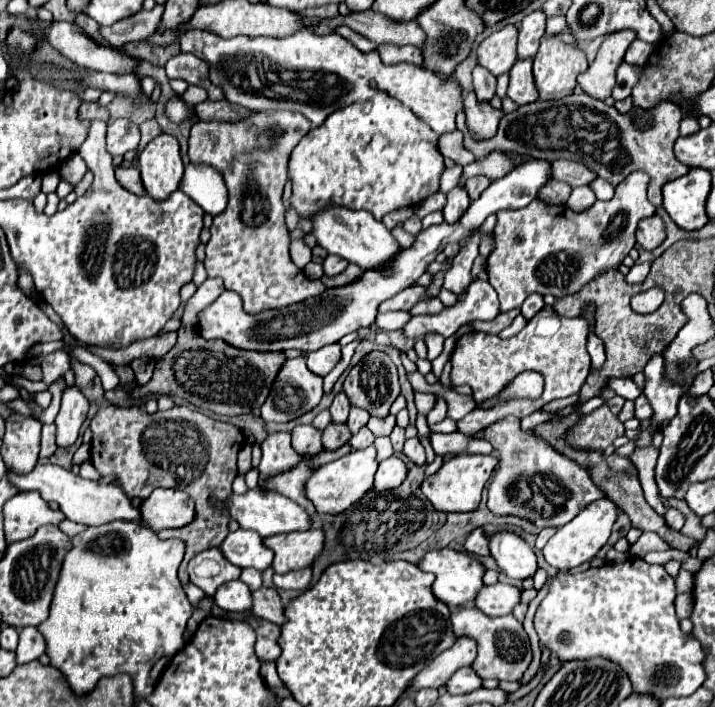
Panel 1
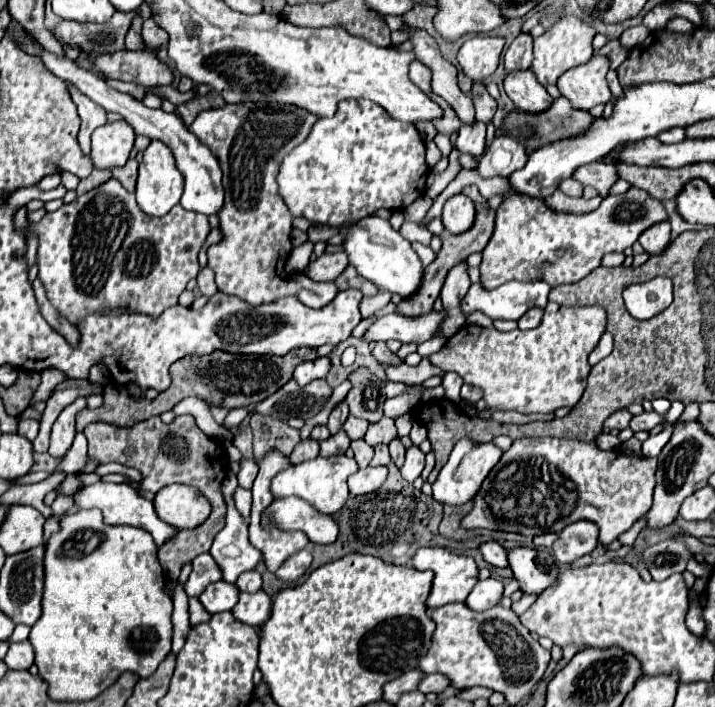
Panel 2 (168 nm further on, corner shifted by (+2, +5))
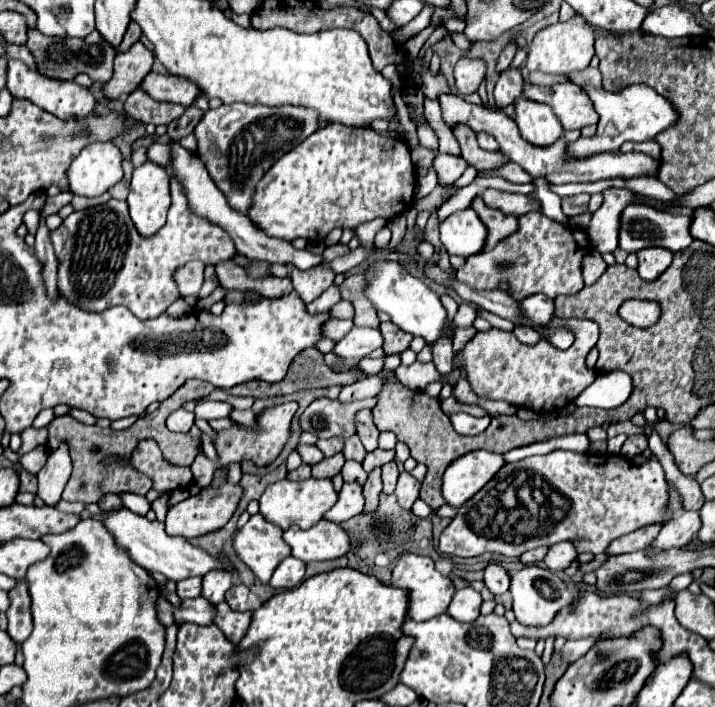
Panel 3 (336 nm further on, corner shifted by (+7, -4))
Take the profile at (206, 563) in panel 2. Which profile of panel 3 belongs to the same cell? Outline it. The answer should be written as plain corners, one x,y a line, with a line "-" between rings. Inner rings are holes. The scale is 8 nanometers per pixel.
189,577
177,583
177,595
181,599
189,597
199,597
201,595
201,577

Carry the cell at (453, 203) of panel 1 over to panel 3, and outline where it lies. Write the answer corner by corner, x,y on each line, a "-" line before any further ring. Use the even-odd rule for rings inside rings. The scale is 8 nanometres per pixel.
467,207
449,215
441,225
441,243
449,251
449,255
475,255
481,253
485,245
487,229
477,217
477,213

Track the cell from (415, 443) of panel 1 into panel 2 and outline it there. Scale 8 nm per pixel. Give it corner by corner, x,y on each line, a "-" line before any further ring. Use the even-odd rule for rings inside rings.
416,446
408,448
408,452
406,452
406,462
404,462
404,466
400,468
402,478
412,484
412,482
420,476
422,470
424,470
424,454
422,454

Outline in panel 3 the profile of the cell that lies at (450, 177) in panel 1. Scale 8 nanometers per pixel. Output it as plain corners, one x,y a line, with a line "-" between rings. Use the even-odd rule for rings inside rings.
429,167
429,173
425,177
417,179
417,199
429,195
435,187
437,187
437,171
433,171
433,167

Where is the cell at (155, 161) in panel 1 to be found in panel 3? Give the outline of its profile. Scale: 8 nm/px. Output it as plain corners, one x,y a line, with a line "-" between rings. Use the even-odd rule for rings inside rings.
145,161
133,171
129,187
129,215
143,237
155,235
163,225
171,205
169,173
165,167

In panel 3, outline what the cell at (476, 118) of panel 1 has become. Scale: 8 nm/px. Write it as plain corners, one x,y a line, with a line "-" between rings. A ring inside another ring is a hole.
439,153
433,161
433,167
437,169
439,183
441,185
451,185
463,175
463,171
467,169
467,163
461,155
441,155

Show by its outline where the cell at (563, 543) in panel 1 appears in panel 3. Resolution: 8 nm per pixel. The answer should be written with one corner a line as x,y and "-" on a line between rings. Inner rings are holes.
555,543
545,555
545,563
551,571
563,571
577,559
577,549
573,543

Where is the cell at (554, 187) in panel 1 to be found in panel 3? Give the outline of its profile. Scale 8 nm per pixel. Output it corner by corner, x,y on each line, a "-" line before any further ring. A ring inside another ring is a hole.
571,195
571,197
563,197
563,211
567,217
579,215
587,211
587,203
589,203
589,195

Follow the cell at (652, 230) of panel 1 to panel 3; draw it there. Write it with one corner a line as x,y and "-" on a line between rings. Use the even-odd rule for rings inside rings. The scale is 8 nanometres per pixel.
647,247
647,249
637,251
637,257
639,257
637,273
641,275
641,279
653,281
671,265
673,253
661,249
661,247

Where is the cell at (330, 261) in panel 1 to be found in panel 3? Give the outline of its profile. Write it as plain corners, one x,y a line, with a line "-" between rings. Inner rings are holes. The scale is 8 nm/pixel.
319,265
319,267
311,267
309,271
297,271
295,267
287,267
289,269
289,277
293,281
293,289
299,293
299,297
305,303
315,301
327,287
333,285
335,273
333,269

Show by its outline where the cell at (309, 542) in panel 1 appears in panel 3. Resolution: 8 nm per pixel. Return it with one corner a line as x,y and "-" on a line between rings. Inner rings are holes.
261,513
251,515
247,525
237,531
233,543
235,551
261,583
269,583
277,563
291,555
281,533
283,531
275,523
269,523

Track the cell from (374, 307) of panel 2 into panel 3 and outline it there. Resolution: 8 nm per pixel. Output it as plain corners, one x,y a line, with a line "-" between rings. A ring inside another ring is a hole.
339,301
331,307
331,313
337,319
353,319
353,305
349,301

